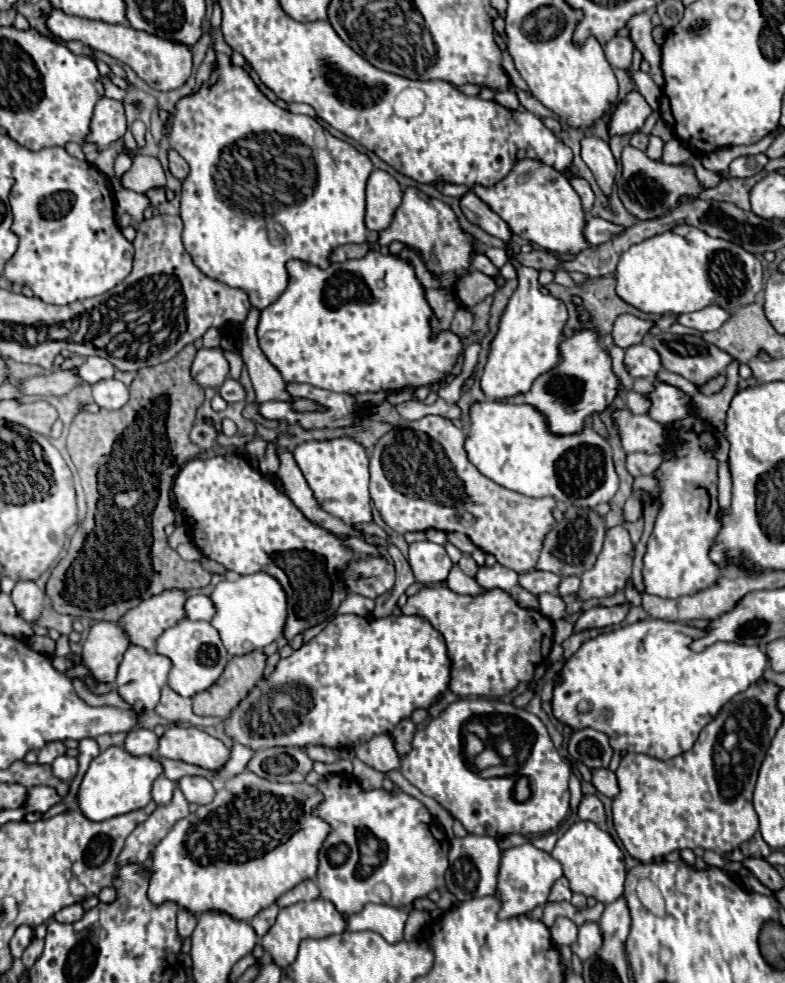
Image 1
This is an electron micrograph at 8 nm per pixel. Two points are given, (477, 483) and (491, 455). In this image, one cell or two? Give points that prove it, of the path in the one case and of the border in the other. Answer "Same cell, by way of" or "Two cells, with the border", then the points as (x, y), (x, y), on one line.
Two cells, with the border (465, 430), (464, 449), (467, 453), (467, 458), (483, 476), (490, 478), (499, 486), (520, 492), (525, 496), (535, 498), (551, 497), (558, 501)

